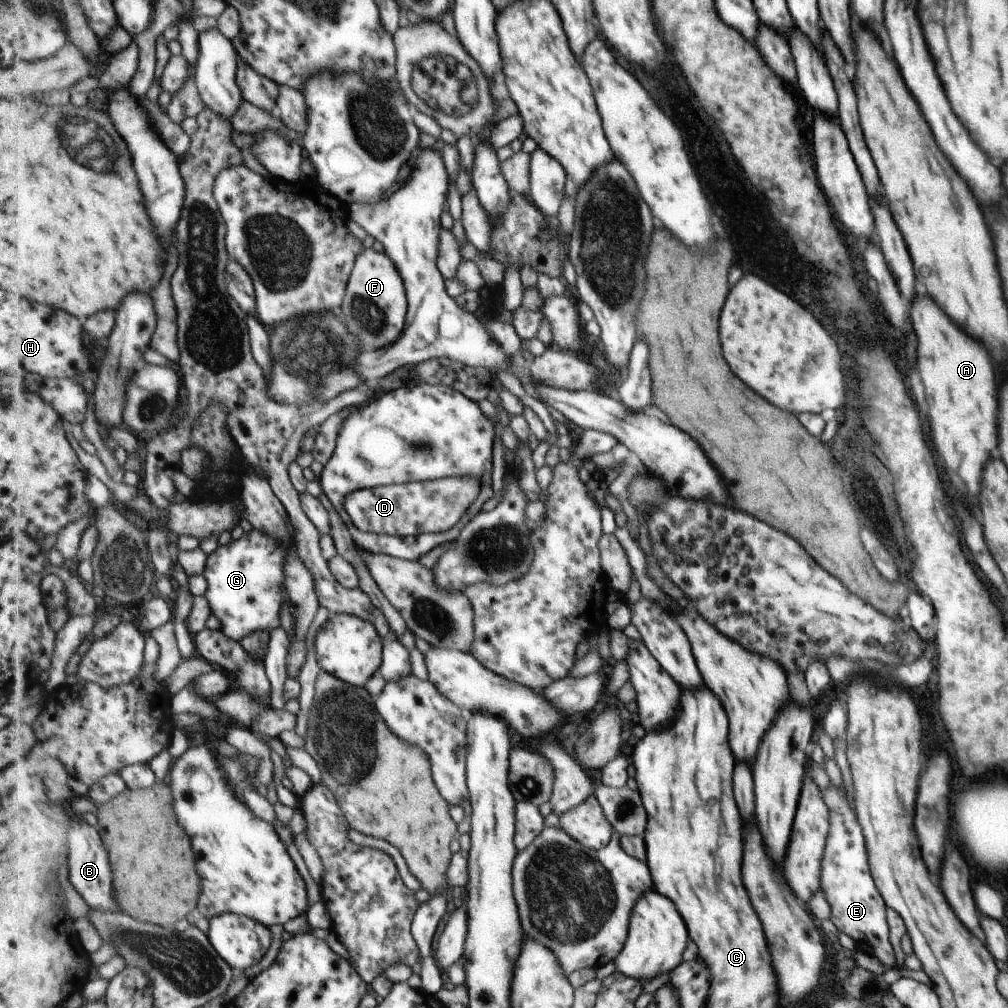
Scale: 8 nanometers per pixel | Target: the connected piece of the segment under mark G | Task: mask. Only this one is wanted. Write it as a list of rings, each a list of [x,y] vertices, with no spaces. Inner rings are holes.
[[[253,527],[242,538],[230,540],[226,546],[218,546],[208,556],[203,570],[207,586],[209,586],[205,598],[209,600],[213,616],[219,620],[221,632],[225,636],[233,638],[235,642],[240,642],[245,636],[249,636],[255,631],[264,630],[271,633],[275,628],[281,626],[283,603],[288,605],[292,613],[297,612],[297,608],[289,596],[287,574],[285,574],[285,562],[289,558],[289,550],[293,550],[295,544],[296,536],[291,536],[287,540],[279,540],[279,538],[273,538],[269,532],[261,532]]]

